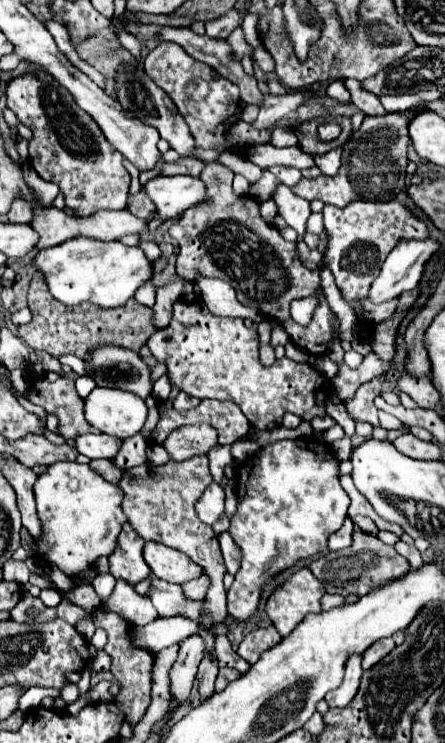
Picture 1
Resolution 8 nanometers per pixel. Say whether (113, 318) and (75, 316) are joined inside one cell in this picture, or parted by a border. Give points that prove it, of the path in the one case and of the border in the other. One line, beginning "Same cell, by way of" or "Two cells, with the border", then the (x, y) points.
Same cell, by way of (94, 315)

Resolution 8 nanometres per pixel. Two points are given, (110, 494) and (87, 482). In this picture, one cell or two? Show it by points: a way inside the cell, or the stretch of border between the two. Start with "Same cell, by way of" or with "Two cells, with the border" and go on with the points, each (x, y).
Same cell, by way of (99, 488)

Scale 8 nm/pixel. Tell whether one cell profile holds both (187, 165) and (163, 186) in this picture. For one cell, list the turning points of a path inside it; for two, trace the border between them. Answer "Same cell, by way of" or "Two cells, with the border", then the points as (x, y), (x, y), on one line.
Two cells, with the border (157, 174), (159, 176), (174, 176), (183, 174), (191, 175), (192, 177), (200, 176)

